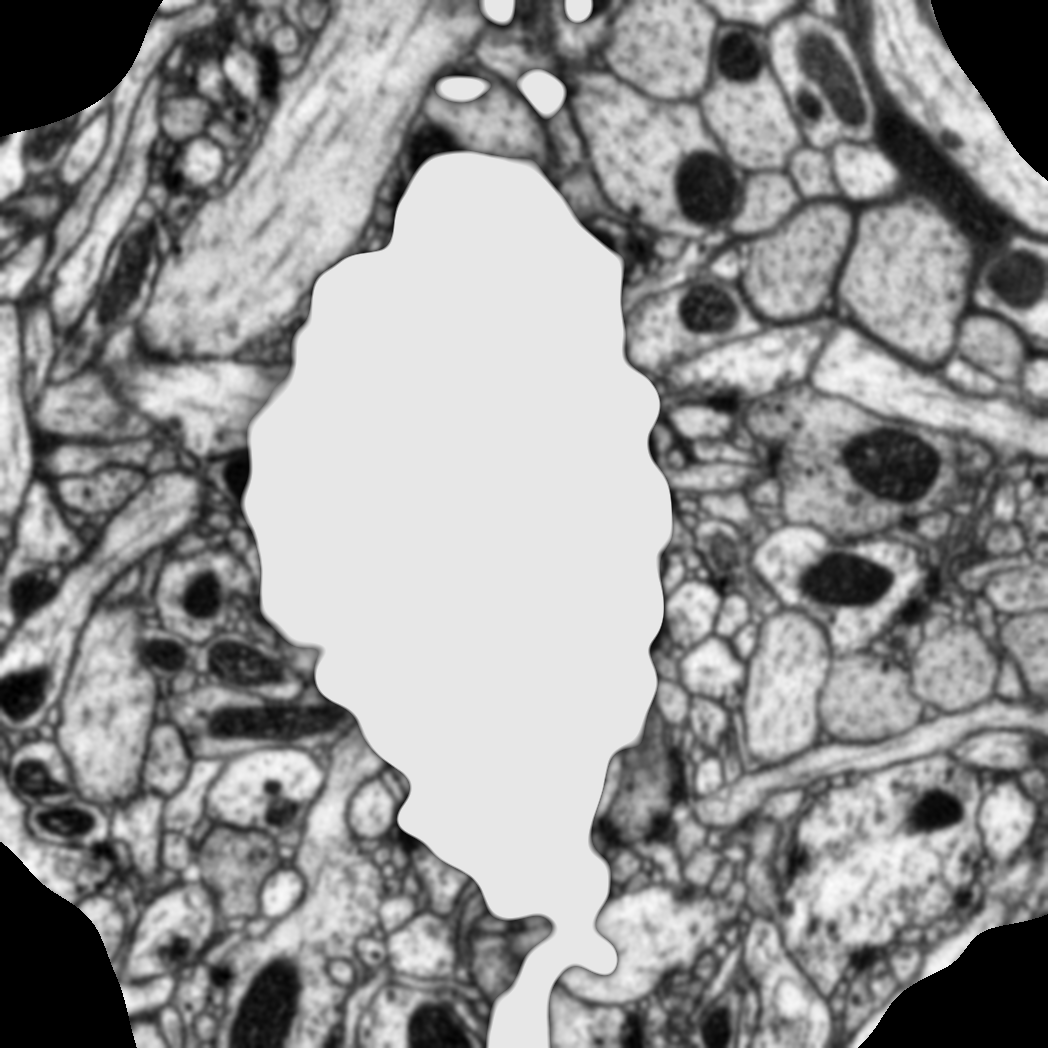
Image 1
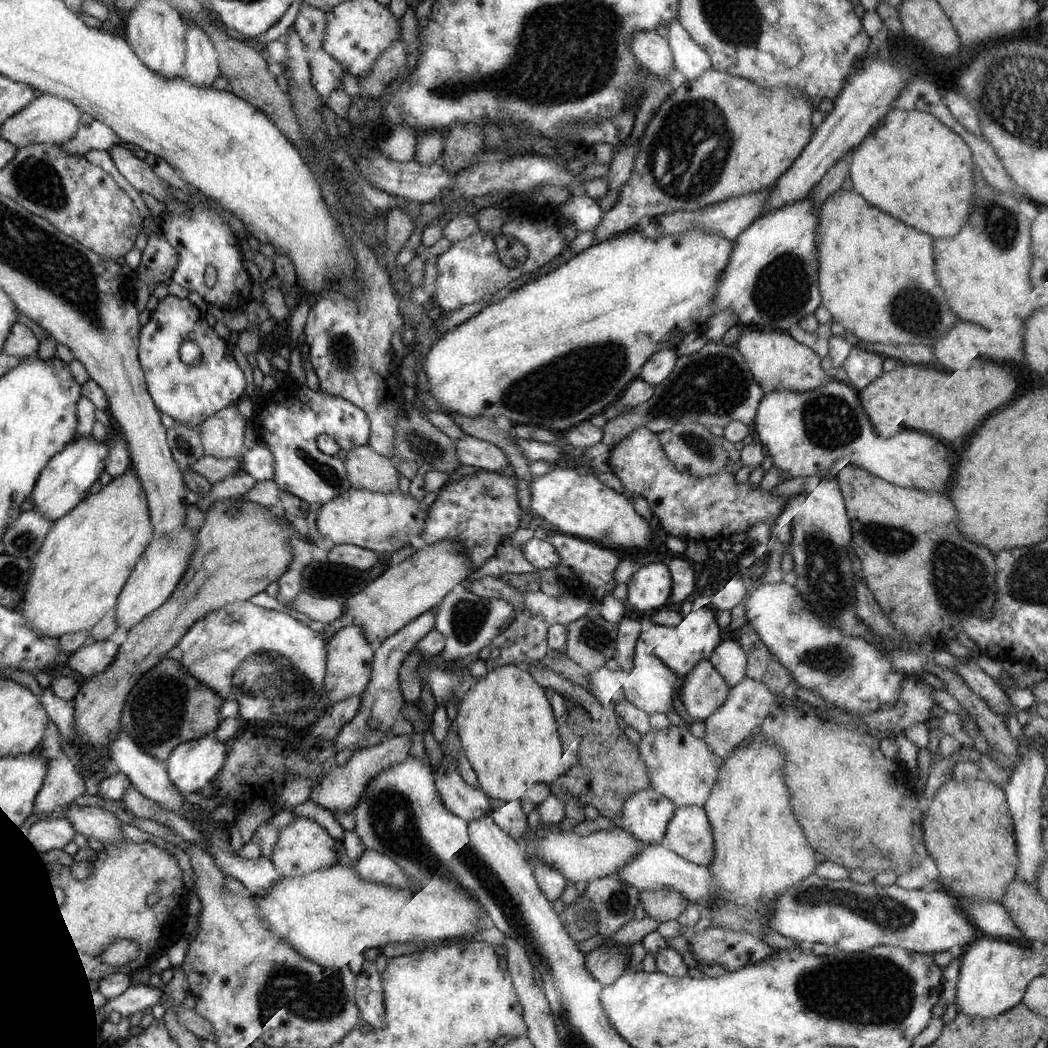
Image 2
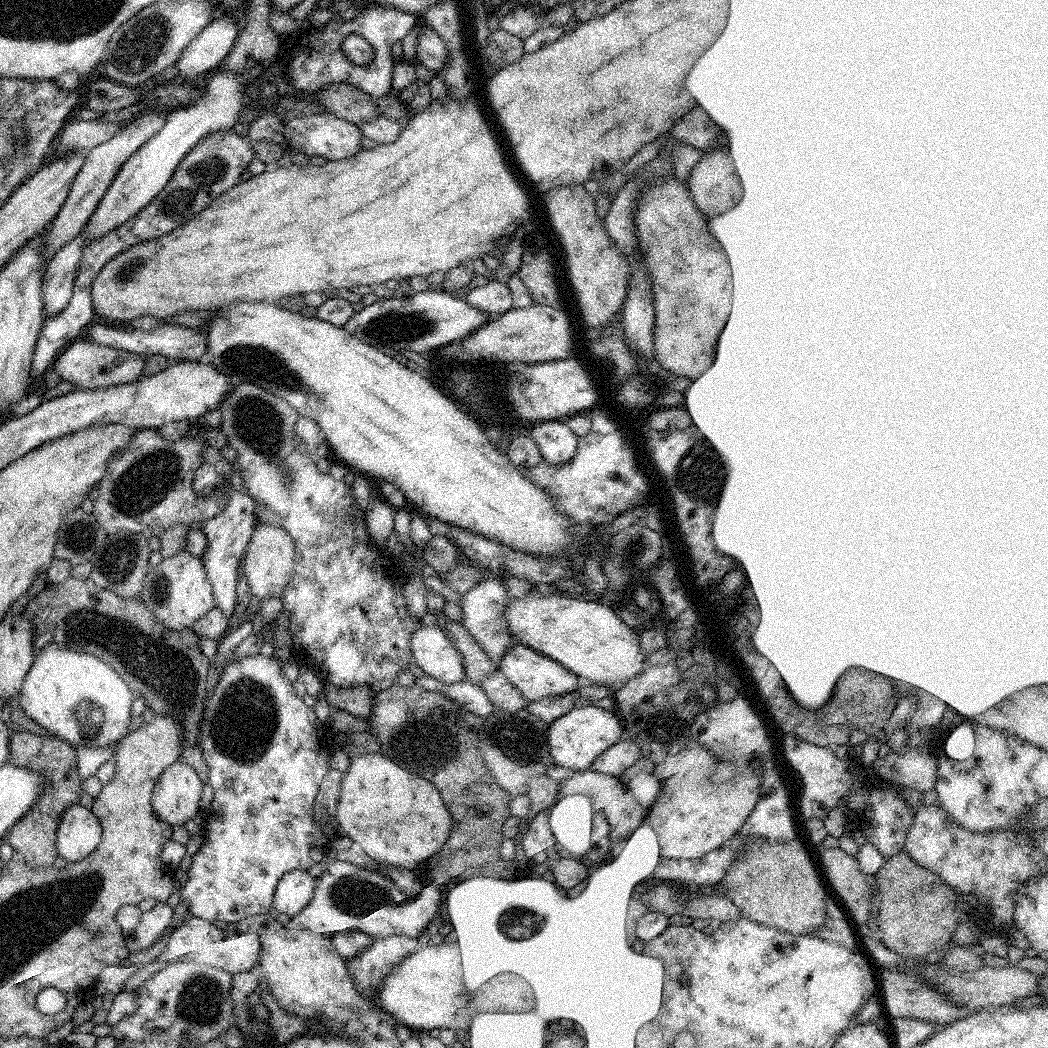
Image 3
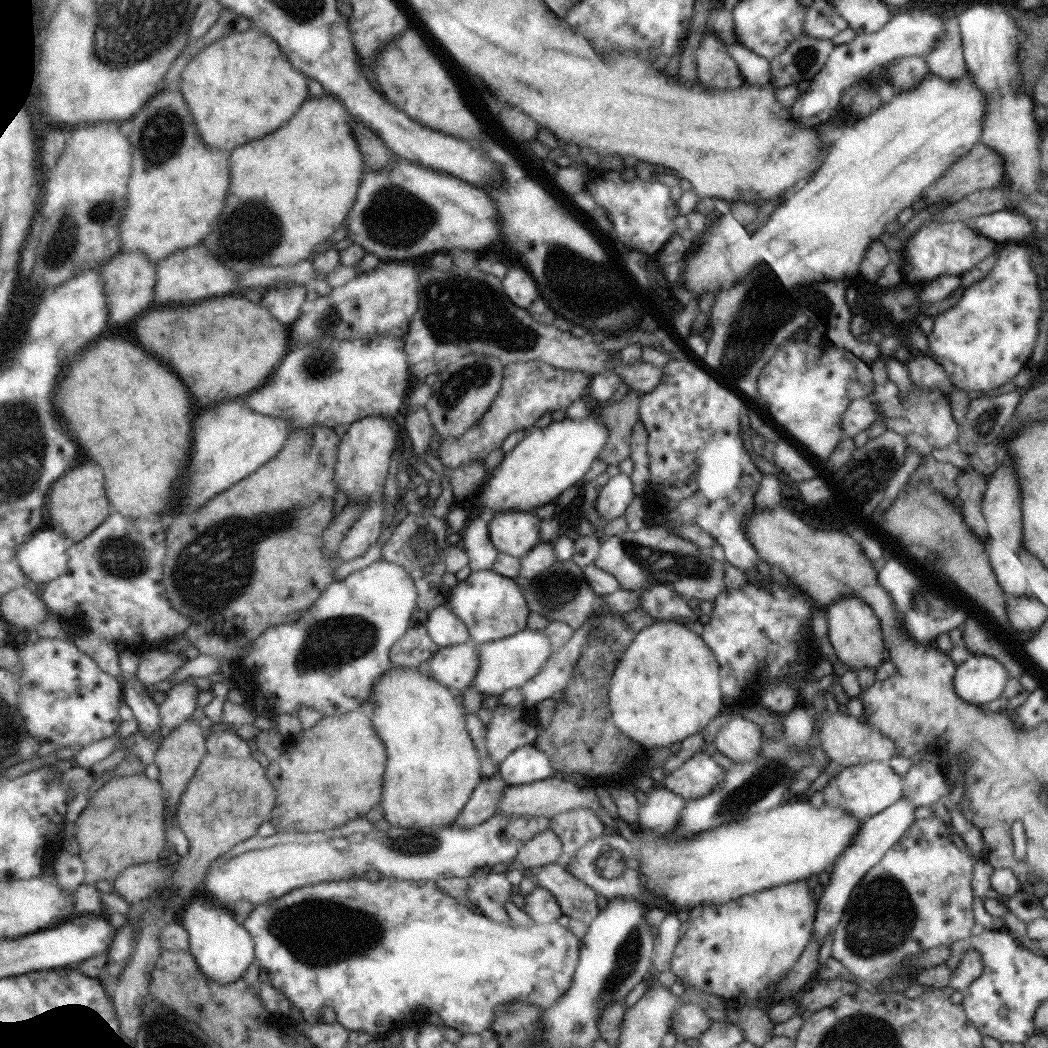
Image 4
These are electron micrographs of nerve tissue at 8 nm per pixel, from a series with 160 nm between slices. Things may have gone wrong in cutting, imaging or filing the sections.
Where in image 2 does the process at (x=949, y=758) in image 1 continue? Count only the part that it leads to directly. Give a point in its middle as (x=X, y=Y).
(x=705, y=1028)

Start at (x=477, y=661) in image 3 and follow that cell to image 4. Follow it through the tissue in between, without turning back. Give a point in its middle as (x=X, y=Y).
(x=541, y=556)

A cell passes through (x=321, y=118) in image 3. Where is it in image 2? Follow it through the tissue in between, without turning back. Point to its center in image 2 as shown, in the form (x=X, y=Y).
(x=359, y=30)

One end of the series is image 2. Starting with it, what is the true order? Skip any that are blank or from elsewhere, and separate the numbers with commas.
2, 4, 1, 3

